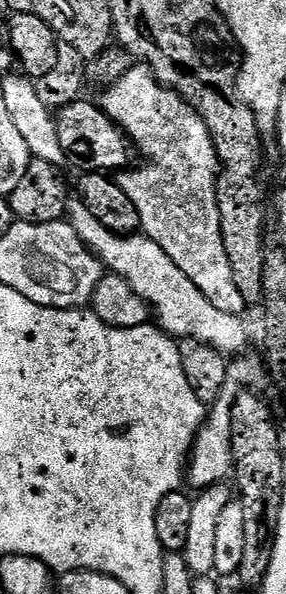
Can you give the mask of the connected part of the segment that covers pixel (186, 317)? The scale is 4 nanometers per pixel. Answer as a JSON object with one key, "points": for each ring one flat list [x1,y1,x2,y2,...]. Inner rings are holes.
{"points":[[75,198,70,201,68,223,71,223,77,236,85,242,88,249,93,252,104,267,116,276,121,276,129,282,134,292,146,300,153,309,158,327,167,335,183,339,197,339,209,343,226,356,242,355,249,344,249,332,240,316,225,314,217,306,209,302,205,294,193,285,188,275,167,254,147,236,132,234,121,236,107,227,101,226,82,200]]}

